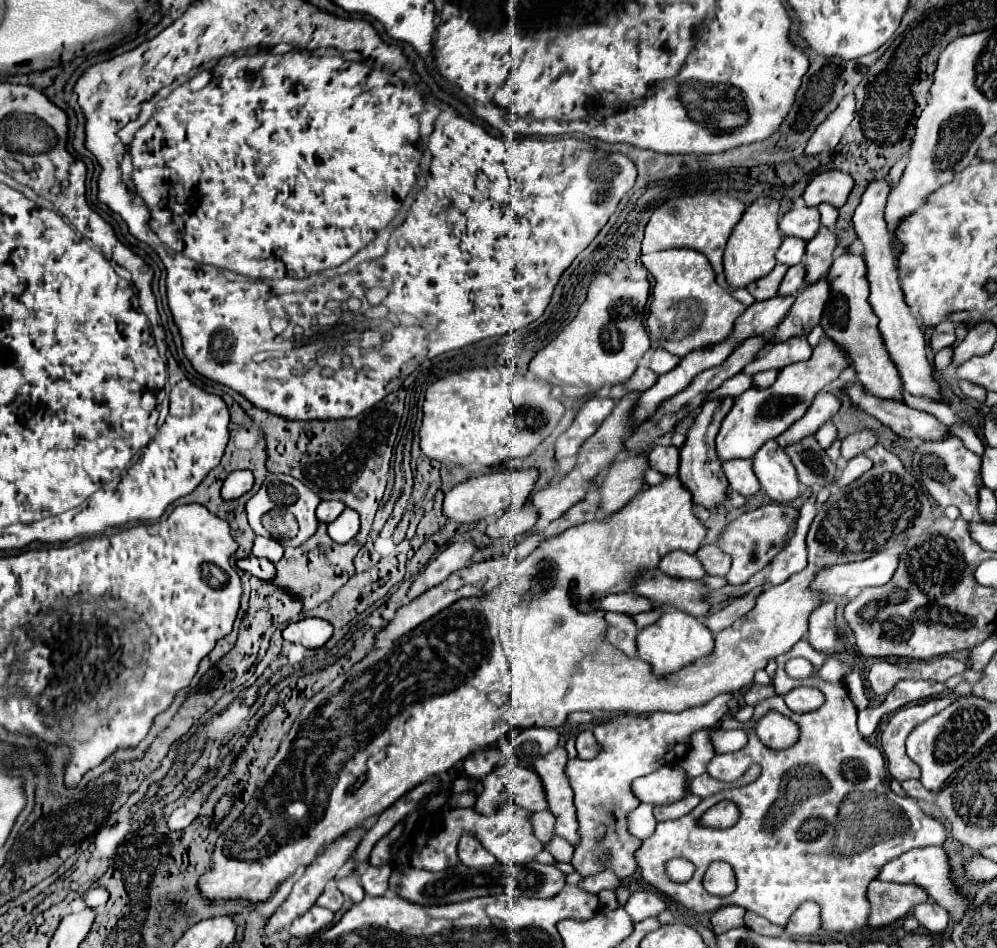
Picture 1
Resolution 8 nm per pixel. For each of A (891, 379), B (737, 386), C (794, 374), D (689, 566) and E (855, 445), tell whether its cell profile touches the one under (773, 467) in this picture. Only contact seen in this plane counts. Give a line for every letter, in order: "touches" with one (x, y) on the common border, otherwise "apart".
A: apart
B: apart
C: touches (762, 444)
D: apart
E: apart

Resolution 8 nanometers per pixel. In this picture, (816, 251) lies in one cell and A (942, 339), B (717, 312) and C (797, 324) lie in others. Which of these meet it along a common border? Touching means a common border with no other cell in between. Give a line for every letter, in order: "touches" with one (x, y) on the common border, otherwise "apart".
A: apart
B: apart
C: touches (816, 280)

